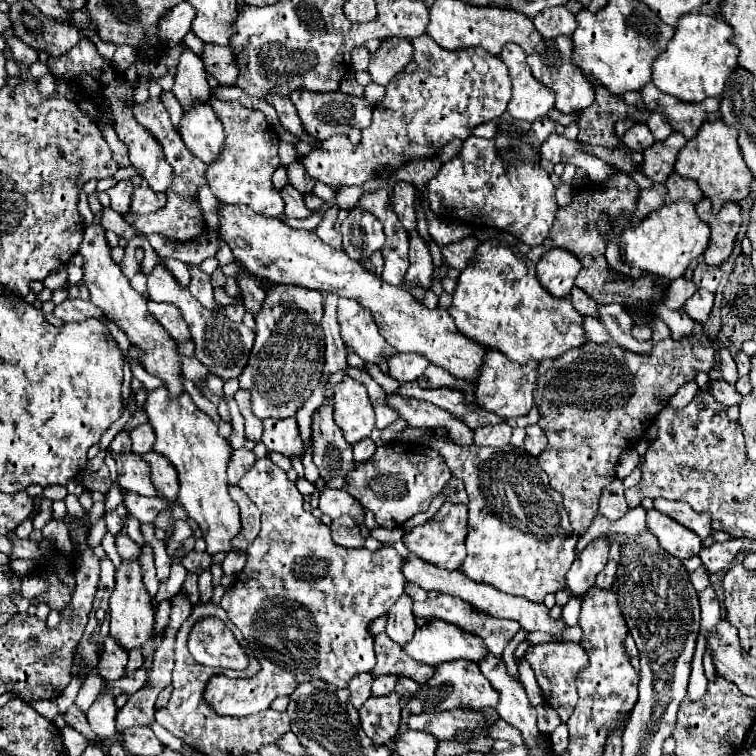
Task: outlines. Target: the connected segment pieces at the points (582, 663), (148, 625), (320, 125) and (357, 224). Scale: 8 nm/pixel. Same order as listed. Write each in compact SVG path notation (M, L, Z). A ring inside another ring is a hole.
M552 641L552 643L542 643L542 645L532 645L526 659L536 673L536 681L542 689L544 701L560 715L562 721L568 721L568 717L572 715L574 705L578 701L576 677L578 677L578 671L588 665L588 653L580 643Z
M138 559L122 561L120 567L116 569L116 589L110 597L110 635L128 651L134 647L142 647L150 637L152 625L154 625L152 597L144 587L142 575L144 575L144 569Z
M294 91L292 93L292 103L304 123L304 129L314 135L314 139L328 139L332 135L346 135L352 127L354 129L364 129L372 123L372 107L366 99L346 95L340 91L332 93L312 93L312 91Z
M352 209L352 213L342 221L342 247L346 255L356 261L366 261L372 253L382 251L386 237L380 221L362 209Z

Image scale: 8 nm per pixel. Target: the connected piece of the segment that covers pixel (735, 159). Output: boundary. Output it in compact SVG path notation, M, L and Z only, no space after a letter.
M722 121L704 123L698 135L694 139L688 139L676 159L674 171L682 177L694 179L700 185L704 197L712 201L712 213L716 213L726 201L738 203L750 195L752 173L748 171L748 165L740 155L740 147L736 143L736 129L724 125Z

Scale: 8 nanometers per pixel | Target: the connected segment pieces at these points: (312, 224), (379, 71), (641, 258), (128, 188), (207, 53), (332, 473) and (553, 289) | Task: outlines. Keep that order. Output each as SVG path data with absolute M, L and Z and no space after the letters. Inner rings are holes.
M325 211L315 212L305 219L286 218L284 222L295 229L314 231L325 216Z
M384 39L376 53L372 53L368 73L372 75L372 81L378 85L388 85L392 77L408 65L412 59L412 45L408 39Z
M678 199L668 205L662 205L658 211L652 211L648 217L628 227L620 235L620 247L624 261L632 267L638 267L648 273L662 275L666 279L678 279L688 269L690 261L700 257L708 247L710 227L696 215L694 203L688 199Z
M118 181L112 189L108 189L110 195L110 207L120 213L126 215L130 211L130 197L132 197L132 183L130 181Z
M206 43L204 51L200 55L204 69L208 75L212 75L220 85L234 85L236 83L236 63L230 47L220 47Z
M334 395L326 397L322 401L322 405L312 413L312 459L320 469L320 475L326 479L326 485L330 487L344 487L344 477L348 473L348 469L352 469L354 459L352 459L352 447L350 443L344 439L342 429L334 423Z
M552 249L538 261L538 281L550 295L564 299L570 295L580 269L580 261L570 251Z

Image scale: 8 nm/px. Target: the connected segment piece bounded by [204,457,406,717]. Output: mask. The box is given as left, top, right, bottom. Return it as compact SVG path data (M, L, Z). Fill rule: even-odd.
M262 457L262 459L256 459L254 467L248 471L248 475L244 475L238 483L246 493L248 497L256 503L256 507L262 511L262 529L258 533L258 539L246 549L246 565L244 569L238 573L234 585L230 587L230 591L224 593L222 597L222 609L228 613L228 617L232 619L232 623L242 631L246 643L252 647L254 651L254 657L256 661L260 663L260 671L252 677L252 679L230 679L226 675L214 675L208 685L206 685L206 691L204 691L204 699L214 707L214 711L218 715L230 715L230 717L244 717L244 715L252 715L252 713L260 713L264 709L270 707L270 703L276 699L276 697L282 697L282 695L292 695L294 689L300 685L300 683L306 683L306 681L314 681L314 679L322 679L326 683L334 683L336 687L348 687L348 681L354 677L354 675L360 675L360 673L368 673L372 671L374 663L376 663L376 655L374 655L374 637L370 635L368 631L368 625L380 617L380 615L386 615L388 609L396 603L396 599L404 593L404 585L406 585L406 577L402 575L402 565L404 565L404 557L390 545L384 545L382 549L378 551L368 551L366 547L362 549L346 549L346 547L340 547L332 541L332 535L330 535L330 527L324 525L320 519L316 519L312 513L308 513L304 509L304 495L296 489L296 485L286 477L286 471L282 471L278 465L274 465L270 461L270 457Z

